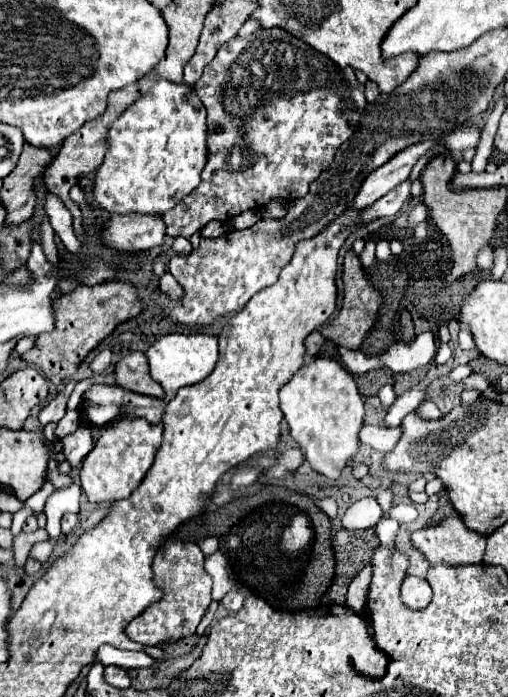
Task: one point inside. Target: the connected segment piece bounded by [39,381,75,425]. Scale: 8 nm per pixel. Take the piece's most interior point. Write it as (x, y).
(52, 412)

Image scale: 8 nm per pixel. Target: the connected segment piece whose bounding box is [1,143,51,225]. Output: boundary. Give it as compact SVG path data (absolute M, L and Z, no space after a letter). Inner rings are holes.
M27 143L23 145L17 167L3 179L1 201L7 209L5 225L19 225L33 215L37 203L35 185L47 161L51 161L51 153L47 153L47 149L35 149Z

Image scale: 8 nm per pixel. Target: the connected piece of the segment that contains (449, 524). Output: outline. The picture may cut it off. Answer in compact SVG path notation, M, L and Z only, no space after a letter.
M457 513L445 517L439 525L429 525L413 533L411 541L429 563L455 561L457 551L461 551L461 565L481 563L485 553L485 541L475 541Z

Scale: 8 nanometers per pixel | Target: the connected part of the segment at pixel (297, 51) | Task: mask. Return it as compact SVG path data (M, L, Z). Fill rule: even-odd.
M259 29L253 35L247 37L233 37L231 41L227 41L215 55L215 59L205 67L201 79L195 83L195 93L201 99L201 103L207 109L207 169L203 169L203 177L201 183L179 203L175 205L175 209L167 211L163 215L163 223L167 227L167 235L171 237L185 237L189 239L193 233L197 233L201 227L205 227L209 221L227 221L229 217L237 217L243 211L255 209L259 211L261 207L265 207L271 199L285 199L285 201L295 201L299 197L303 197L309 189L309 185L323 173L323 169L327 169L327 165L331 165L337 149L343 145L343 141L347 141L347 137L351 137L367 101L365 101L365 87L355 79L355 71L353 69L341 69L339 65L335 65L329 57L325 57L323 53L311 49L311 45L307 45L305 41L299 41L299 37L293 37L291 33L283 31L283 29Z

